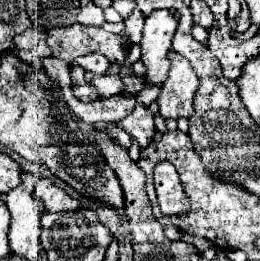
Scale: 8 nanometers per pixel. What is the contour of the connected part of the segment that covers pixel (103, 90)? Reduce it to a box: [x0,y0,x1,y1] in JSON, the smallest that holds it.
[88,68,132,98]

